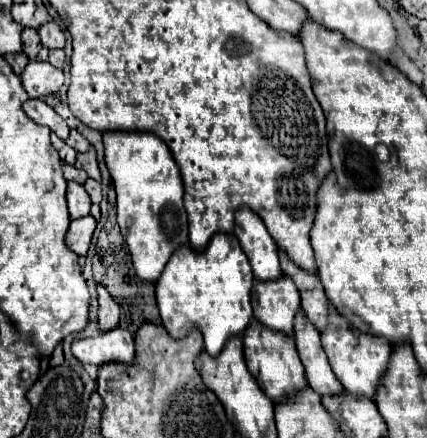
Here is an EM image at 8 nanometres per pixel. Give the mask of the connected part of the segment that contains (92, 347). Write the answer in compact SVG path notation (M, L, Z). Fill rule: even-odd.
M123 328L103 332L95 338L75 340L71 350L81 364L93 364L97 368L109 362L119 362L129 366L135 360L133 334Z

